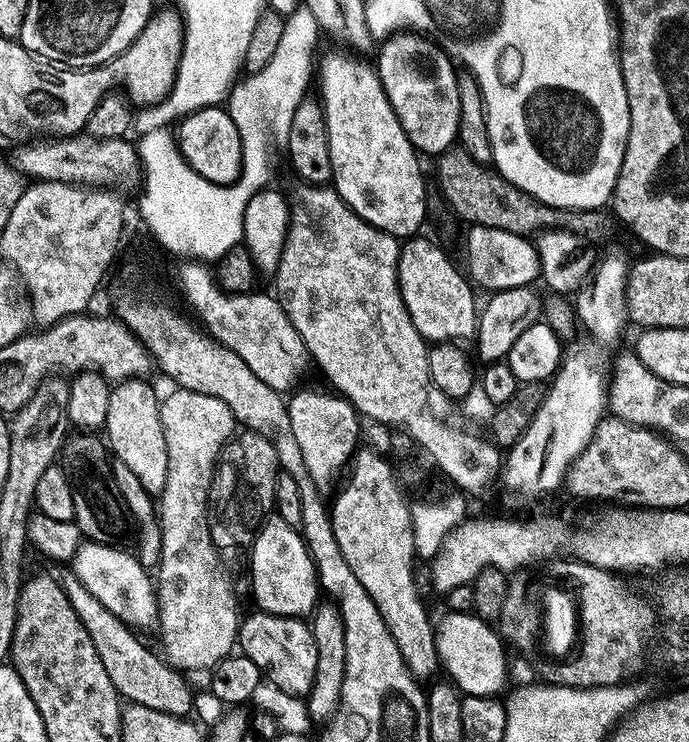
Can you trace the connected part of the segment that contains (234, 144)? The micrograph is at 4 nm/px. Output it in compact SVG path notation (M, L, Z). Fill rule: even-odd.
M227 107L203 108L192 116L185 116L179 121L180 136L178 132L178 147L184 155L184 161L188 163L201 180L209 180L215 184L235 184L244 172L244 147L242 146L242 134L238 132L238 126L234 126L234 118L229 114Z

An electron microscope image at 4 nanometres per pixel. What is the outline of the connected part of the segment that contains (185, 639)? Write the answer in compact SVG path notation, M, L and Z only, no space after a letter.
M172 390L168 397L165 395L160 405L160 413L170 454L170 478L166 482L166 490L162 497L164 549L161 551L158 567L158 573L160 573L160 578L158 576L160 602L158 632L164 635L163 655L177 669L188 674L204 671L207 673L217 668L223 660L227 660L237 651L242 623L242 615L240 616L239 610L236 609L236 596L232 582L220 558L221 551L213 542L210 519L214 473L226 445L237 431L238 418L221 399L183 390Z

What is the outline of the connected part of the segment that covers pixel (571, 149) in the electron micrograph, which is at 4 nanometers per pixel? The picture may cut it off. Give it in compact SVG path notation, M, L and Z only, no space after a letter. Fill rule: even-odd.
M536 88L536 92L528 92L528 100L520 104L520 116L524 116L524 136L528 136L528 144L532 144L532 152L548 164L548 168L560 172L560 176L589 176L597 172L596 164L600 164L600 144L604 144L604 120L600 120L600 112L596 112L596 104L588 100L588 96L580 96L580 92L572 92L572 88Z

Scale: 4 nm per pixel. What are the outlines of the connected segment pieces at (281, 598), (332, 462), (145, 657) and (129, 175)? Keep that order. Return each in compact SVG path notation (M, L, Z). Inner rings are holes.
M273 519L273 524L268 524L259 529L256 542L250 549L252 555L252 588L256 591L256 600L259 611L268 612L272 616L294 616L308 618L317 611L322 600L320 574L316 569L316 559L308 548L303 535L292 528L285 520Z
M300 390L289 399L291 425L302 449L302 456L310 476L314 478L320 492L326 496L333 490L342 470L345 471L349 467L359 451L364 422L356 408L337 393Z
M72 572L62 580L71 605L81 618L82 622L94 639L99 657L114 682L115 689L120 696L131 704L146 706L150 710L158 710L162 714L170 714L172 717L187 719L195 713L196 692L188 684L188 679L183 673L174 669L163 657L157 656L137 637L139 635L125 623L114 616L110 610L106 610L100 600L88 592L88 588L82 584Z
M87 134L77 135L75 138L64 140L65 144L50 144L40 142L36 145L30 142L21 145L16 151L15 167L31 179L43 182L45 180L57 180L63 184L78 184L81 186L116 186L112 184L128 184L132 179L139 177L142 172L140 154L135 143L128 144L127 139L96 140Z

